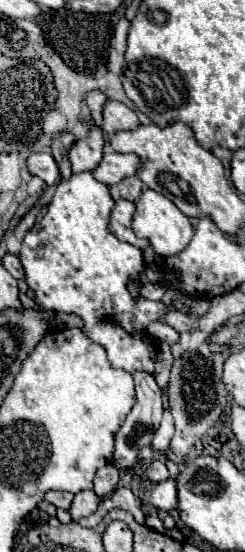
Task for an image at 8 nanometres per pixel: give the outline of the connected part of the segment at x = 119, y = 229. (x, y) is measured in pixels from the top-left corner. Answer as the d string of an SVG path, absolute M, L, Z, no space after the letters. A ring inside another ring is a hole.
M117 201L115 209L111 213L109 227L113 229L113 233L117 235L119 241L125 241L125 243L135 245L139 249L145 249L149 245L149 241L147 239L137 239L137 235L131 229L133 211L135 211L135 203L131 203L131 201Z

